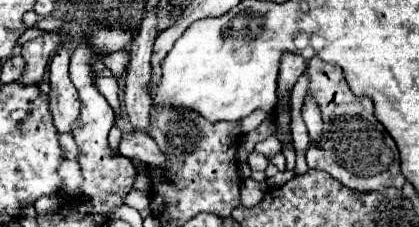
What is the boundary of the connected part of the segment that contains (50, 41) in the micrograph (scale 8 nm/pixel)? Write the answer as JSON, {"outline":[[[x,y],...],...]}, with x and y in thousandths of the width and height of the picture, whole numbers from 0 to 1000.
{"outline":[[[124,145],[86,163],[53,198],[53,251],[62,260],[62,313],[43,348],[48,366],[91,366],[110,313],[119,242],[138,216]]]}

